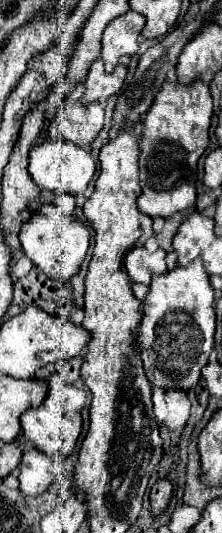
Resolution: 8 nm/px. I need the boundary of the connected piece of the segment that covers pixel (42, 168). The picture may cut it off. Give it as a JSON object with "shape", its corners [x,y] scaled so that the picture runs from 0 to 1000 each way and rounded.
{"shape":[[[216,259],[198,270],[171,270],[135,281],[126,293],[126,323],[144,338],[198,353],[198,356],[243,356],[243,360],[315,360],[315,364],[369,364],[414,338],[432,323],[432,308],[405,293],[396,278],[342,274],[306,263],[261,263],[261,259]]]}

